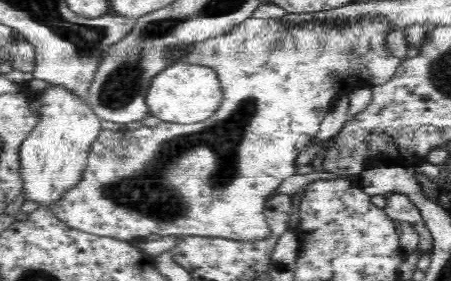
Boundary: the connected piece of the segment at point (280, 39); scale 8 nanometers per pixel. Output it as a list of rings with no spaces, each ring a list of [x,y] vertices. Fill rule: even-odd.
[[[362,16],[358,22],[352,22],[348,26],[343,26],[341,22],[327,24],[327,22],[312,22],[312,24],[283,24],[281,20],[270,18],[264,20],[260,18],[248,18],[238,24],[232,30],[224,34],[212,37],[203,42],[192,44],[182,56],[178,56],[172,63],[199,64],[200,66],[212,67],[217,72],[223,90],[223,99],[218,110],[208,120],[194,124],[180,124],[160,121],[153,127],[142,125],[140,128],[130,130],[122,128],[114,132],[110,129],[102,129],[96,140],[90,145],[88,151],[88,164],[84,169],[80,182],[61,194],[59,201],[48,205],[47,208],[56,218],[65,222],[70,228],[89,232],[98,236],[107,236],[116,240],[137,241],[150,234],[157,234],[162,237],[176,235],[182,236],[203,236],[222,237],[230,240],[250,241],[260,240],[270,236],[271,230],[264,216],[264,206],[268,196],[274,195],[282,180],[286,180],[296,172],[296,159],[302,150],[306,150],[308,140],[318,134],[319,126],[328,116],[328,110],[332,108],[332,100],[336,96],[348,96],[356,88],[373,87],[379,84],[386,84],[392,76],[396,74],[401,59],[392,55],[386,49],[386,34],[395,30],[382,16],[369,18]]]

